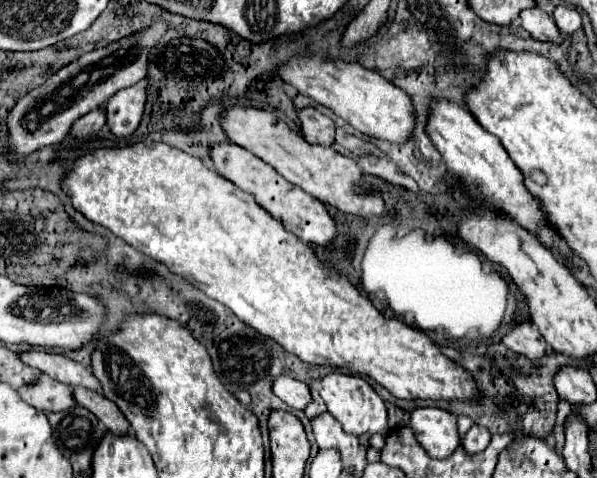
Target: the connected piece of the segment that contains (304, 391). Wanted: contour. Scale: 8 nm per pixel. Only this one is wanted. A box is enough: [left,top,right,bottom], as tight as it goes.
[273,374,311,410]

